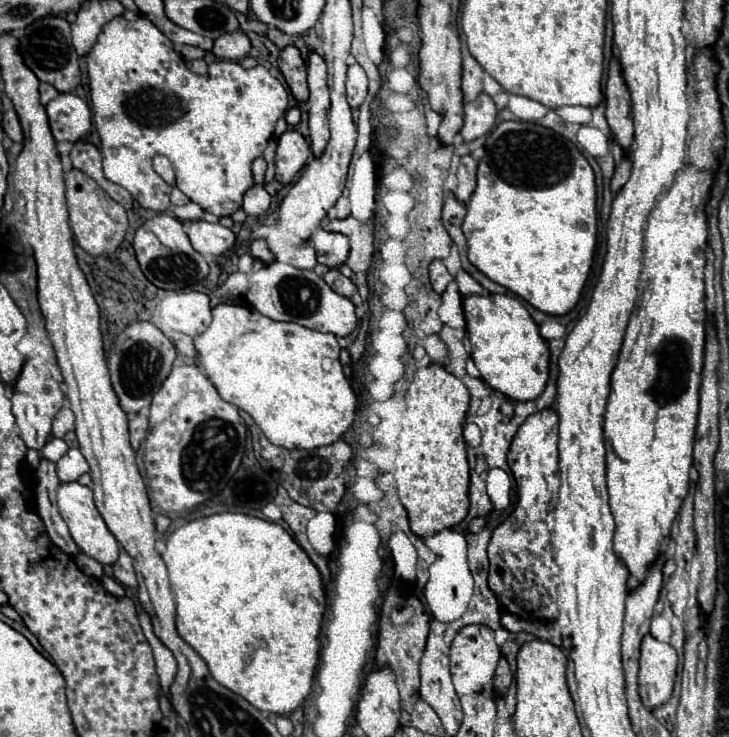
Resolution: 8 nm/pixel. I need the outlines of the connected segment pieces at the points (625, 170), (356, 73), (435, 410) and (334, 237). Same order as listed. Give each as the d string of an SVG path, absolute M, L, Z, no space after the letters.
M624 157L624 159L622 159L622 163L616 167L614 177L612 177L612 183L610 183L612 193L616 193L616 191L618 191L618 189L628 181L628 177L630 177L630 159L628 159L628 157Z
M356 63L348 67L348 81L346 81L346 95L348 95L348 105L352 109L358 109L362 101L366 99L368 93L368 79L364 69Z
M438 363L418 369L408 387L394 479L398 497L410 517L410 529L418 537L454 527L468 515L470 467L462 435L468 405L470 393L466 385Z
M316 229L312 235L312 245L318 255L318 263L328 267L338 267L346 261L346 253L350 249L346 237L340 233L328 233L324 229Z

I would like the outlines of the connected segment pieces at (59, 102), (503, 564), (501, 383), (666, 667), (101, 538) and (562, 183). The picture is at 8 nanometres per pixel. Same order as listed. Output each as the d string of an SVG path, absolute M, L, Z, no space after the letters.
M60 93L46 105L48 123L56 141L78 141L90 131L92 115L88 105L72 93Z
M552 409L538 411L530 415L518 429L518 433L512 439L510 453L508 453L508 465L512 469L516 491L518 491L518 503L514 505L512 513L492 531L492 539L488 543L488 557L490 557L490 577L488 587L494 595L510 597L514 601L512 607L508 607L510 613L520 615L524 605L530 603L532 611L530 619L534 621L546 621L546 623L558 623L560 609L556 603L556 585L558 585L558 573L560 567L554 561L554 549L552 549L552 535L554 535L554 511L558 503L558 417Z
M468 295L464 297L464 315L466 331L472 343L470 357L474 359L482 381L512 401L536 399L544 391L544 385L548 381L548 347L526 307L510 295Z
M646 635L642 641L640 655L640 701L648 709L664 705L674 687L678 655L676 649L668 643L656 641L652 635Z
M62 483L58 487L58 509L60 509L60 515L62 519L66 521L68 529L70 529L70 535L72 539L76 541L78 549L82 553L86 553L88 557L96 559L98 563L102 565L114 565L116 559L118 559L118 553L120 553L120 545L118 541L114 539L114 535L108 531L104 519L100 517L96 505L94 505L94 495L88 487L80 485L80 483Z
M502 121L500 125L496 125L490 135L486 137L486 153L480 163L478 163L478 185L476 191L468 203L468 213L466 219L462 223L462 231L464 237L468 241L468 259L474 267L478 267L488 279L492 279L494 283L506 287L508 291L512 291L514 295L518 295L520 299L524 299L526 303L530 303L532 307L536 307L542 313L548 315L566 315L568 311L574 309L574 305L580 299L582 287L586 283L590 265L592 265L592 257L594 257L594 247L596 247L596 185L594 185L594 171L590 167L590 163L586 161L586 157L576 149L576 145L572 141L568 141L566 137L538 125L538 123L528 123L528 121Z

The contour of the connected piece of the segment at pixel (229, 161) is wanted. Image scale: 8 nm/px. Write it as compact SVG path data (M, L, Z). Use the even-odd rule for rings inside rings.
M122 15L102 27L94 47L86 55L86 63L94 123L100 135L100 151L104 155L104 173L110 181L128 189L142 207L160 213L166 211L170 187L156 171L152 171L152 157L162 153L176 169L178 189L204 211L226 217L242 207L244 191L254 185L250 165L262 155L274 133L276 121L288 109L288 91L266 67L256 65L254 69L244 69L236 61L214 61L210 63L208 75L196 75L174 51L172 41L146 17L126 21Z

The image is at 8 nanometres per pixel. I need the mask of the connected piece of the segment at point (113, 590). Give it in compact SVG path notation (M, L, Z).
M102 577L102 585L104 585L104 589L110 593L110 595L114 595L114 597L124 597L124 587L118 583L118 581L114 581L112 577Z

